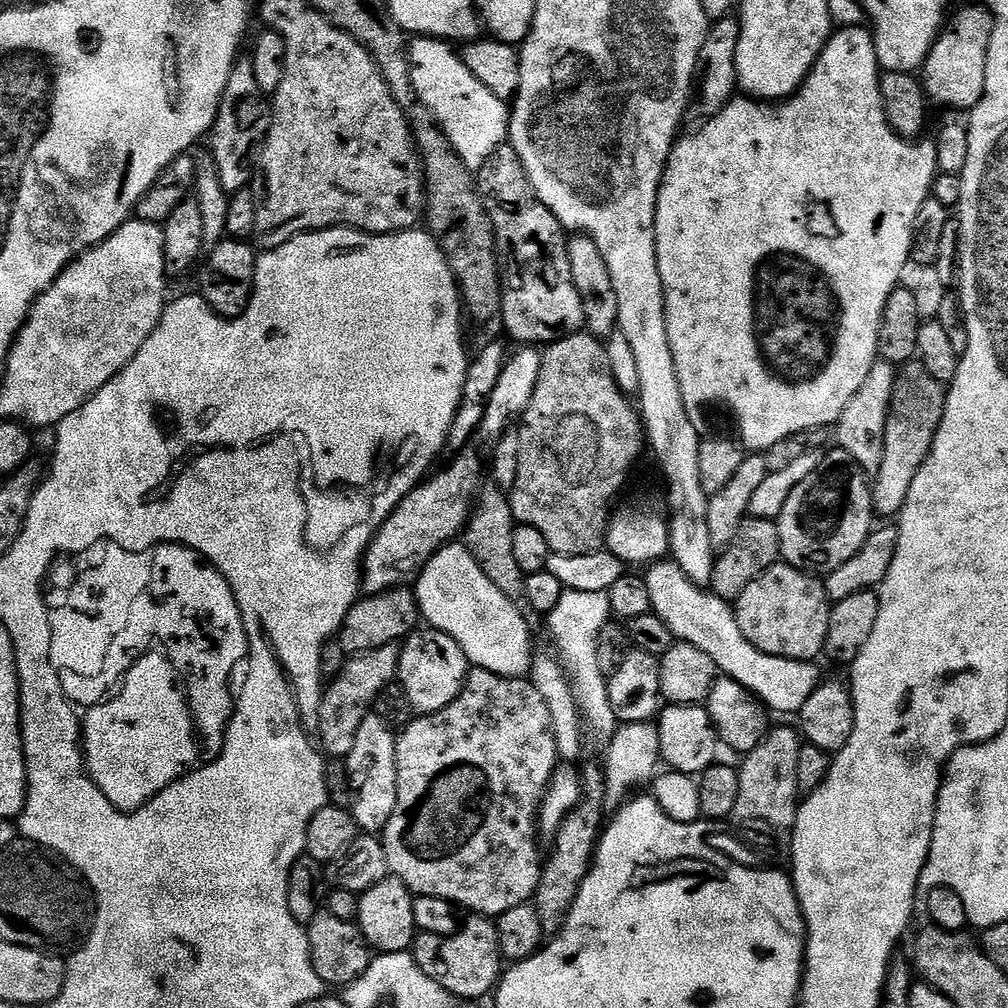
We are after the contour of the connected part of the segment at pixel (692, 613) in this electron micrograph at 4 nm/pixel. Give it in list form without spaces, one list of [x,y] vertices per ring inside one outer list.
[[[665,558],[646,568],[646,580],[654,586],[654,611],[666,626],[670,626],[673,637],[677,641],[698,646],[702,654],[710,654],[717,669],[727,679],[738,682],[751,692],[765,709],[776,712],[799,713],[800,707],[814,694],[820,684],[822,673],[815,663],[807,660],[791,660],[778,658],[770,654],[762,654],[738,630],[738,622],[733,605],[716,595],[707,587],[690,582],[686,574],[671,559]]]

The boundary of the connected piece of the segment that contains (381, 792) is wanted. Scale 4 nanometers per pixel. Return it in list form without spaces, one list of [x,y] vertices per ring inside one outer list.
[[[369,714],[358,729],[358,738],[354,738],[354,750],[346,757],[348,773],[356,791],[356,799],[352,801],[351,813],[356,819],[357,829],[364,834],[383,833],[384,827],[390,822],[390,814],[394,814],[398,782],[396,781],[396,736],[382,718]]]

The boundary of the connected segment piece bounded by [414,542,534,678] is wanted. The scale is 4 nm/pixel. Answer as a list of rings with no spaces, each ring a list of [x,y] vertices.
[[[463,543],[439,548],[414,581],[416,605],[429,629],[444,632],[466,654],[469,665],[485,668],[499,676],[527,677],[532,671],[532,636],[516,604],[480,568]]]

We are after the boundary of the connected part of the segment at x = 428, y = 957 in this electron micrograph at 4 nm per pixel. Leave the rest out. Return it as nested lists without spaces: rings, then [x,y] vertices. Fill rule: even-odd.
[[[469,915],[460,931],[453,936],[420,932],[412,941],[410,951],[422,974],[426,974],[426,978],[434,978],[434,982],[438,982],[438,986],[445,988],[453,998],[480,1000],[499,985],[502,975],[500,942],[496,925],[489,917]]]

